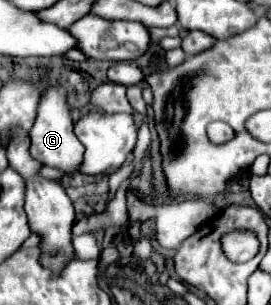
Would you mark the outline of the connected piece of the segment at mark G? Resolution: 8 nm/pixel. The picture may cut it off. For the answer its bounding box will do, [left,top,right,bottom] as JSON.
[29,84,83,174]

